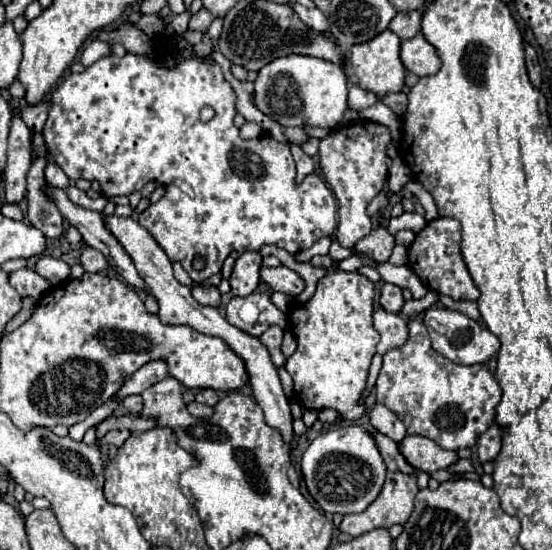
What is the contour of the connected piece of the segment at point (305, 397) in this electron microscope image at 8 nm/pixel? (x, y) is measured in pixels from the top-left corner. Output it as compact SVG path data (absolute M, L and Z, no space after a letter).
M314 256L310 264L328 268L328 274L318 282L316 294L306 304L294 304L288 314L298 348L288 358L286 372L292 376L294 394L304 408L316 412L334 408L342 418L356 420L364 414L360 396L378 344L378 332L372 326L374 284L358 272L334 270L336 262L330 256Z

